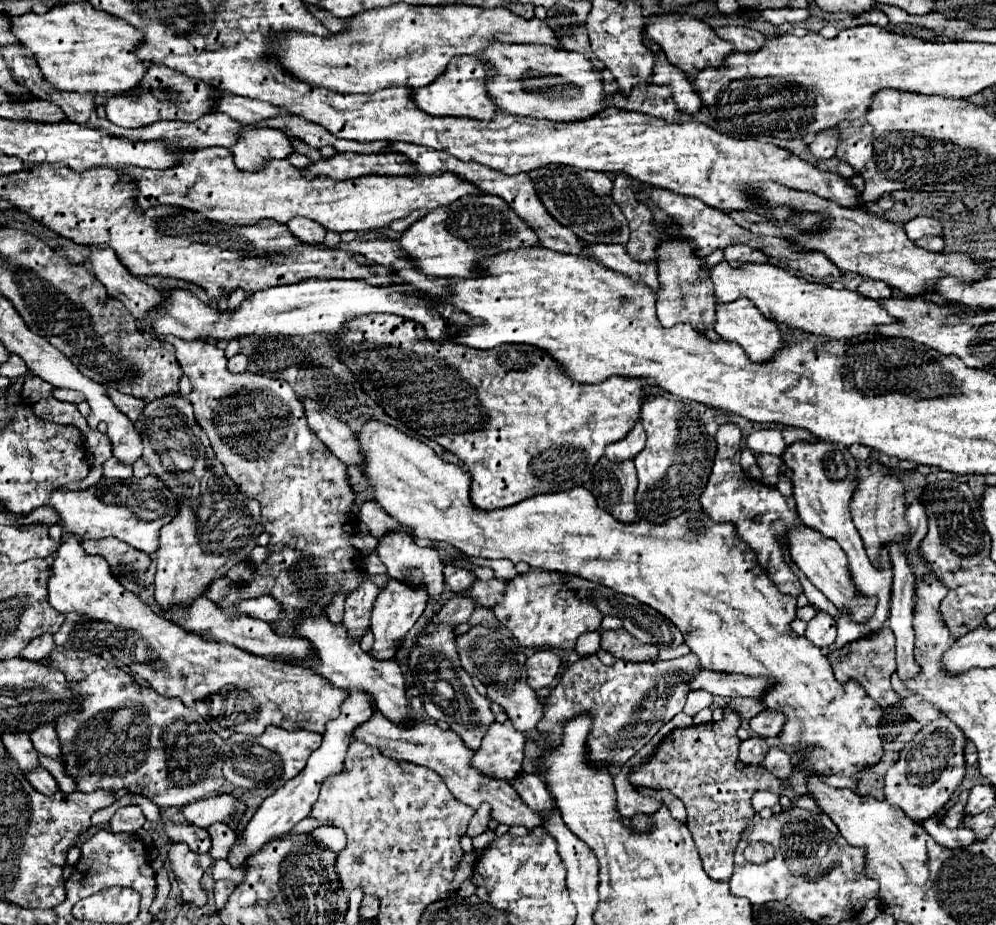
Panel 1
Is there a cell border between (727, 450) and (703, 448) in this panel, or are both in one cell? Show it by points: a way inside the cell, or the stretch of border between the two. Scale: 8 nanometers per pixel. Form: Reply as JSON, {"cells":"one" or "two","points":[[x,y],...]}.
{"cells":"two","points":[[699,507],[699,500],[708,484],[714,457],[716,456],[717,445],[714,439],[715,435]]}

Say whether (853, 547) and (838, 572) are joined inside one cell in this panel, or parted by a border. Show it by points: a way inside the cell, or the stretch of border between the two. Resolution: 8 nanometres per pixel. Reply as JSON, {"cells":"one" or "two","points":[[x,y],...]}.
{"cells":"two","points":[[818,530],[822,535],[837,541],[838,545],[842,547],[844,553],[846,553],[851,582],[854,584],[855,590],[860,595],[869,598]]}

